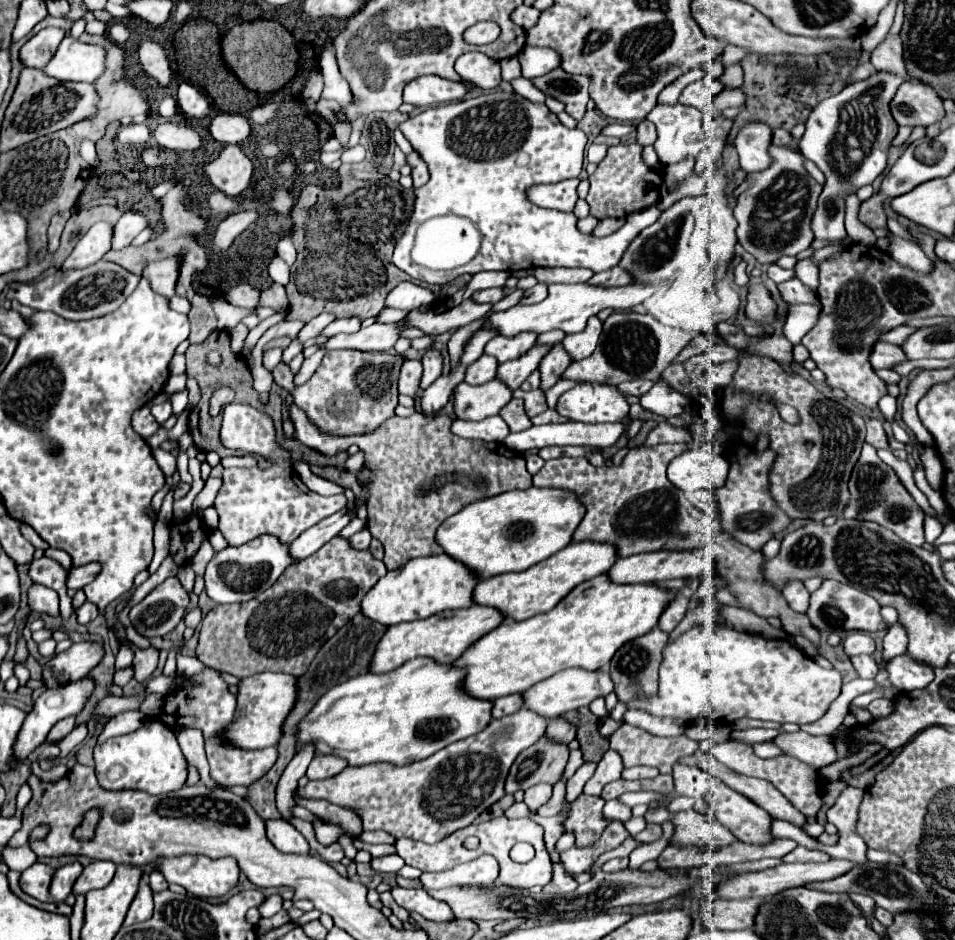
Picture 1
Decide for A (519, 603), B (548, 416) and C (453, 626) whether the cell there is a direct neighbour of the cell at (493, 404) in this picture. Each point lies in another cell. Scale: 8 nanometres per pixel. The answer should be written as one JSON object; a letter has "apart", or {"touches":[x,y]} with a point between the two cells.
{"A":"apart","B":"apart","C":"apart"}

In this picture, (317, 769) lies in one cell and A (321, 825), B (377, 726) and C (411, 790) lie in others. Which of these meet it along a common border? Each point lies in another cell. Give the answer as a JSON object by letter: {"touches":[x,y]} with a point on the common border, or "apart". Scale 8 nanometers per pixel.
{"A":"apart","B":{"touches":[334,755]},"C":{"touches":[330,776]}}

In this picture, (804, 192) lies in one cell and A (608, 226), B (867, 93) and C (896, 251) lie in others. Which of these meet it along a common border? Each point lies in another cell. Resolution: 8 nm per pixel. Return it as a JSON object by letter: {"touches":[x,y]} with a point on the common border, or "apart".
{"A":"apart","B":{"touches":[814,212]},"C":"apart"}

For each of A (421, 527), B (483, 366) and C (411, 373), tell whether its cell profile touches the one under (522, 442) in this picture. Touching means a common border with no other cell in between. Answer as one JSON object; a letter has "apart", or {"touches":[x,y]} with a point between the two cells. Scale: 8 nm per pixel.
{"A":{"touches":[513,449]},"B":"apart","C":"apart"}

